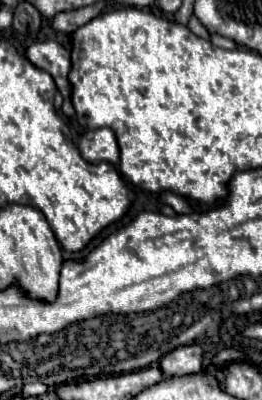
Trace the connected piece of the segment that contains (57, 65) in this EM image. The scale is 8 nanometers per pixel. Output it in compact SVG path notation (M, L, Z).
M43 41L43 43L33 43L31 47L25 49L25 57L39 69L47 71L49 75L53 75L53 81L57 85L57 89L69 97L71 95L71 87L67 81L69 69L71 69L71 57L69 57L69 49L57 41Z

